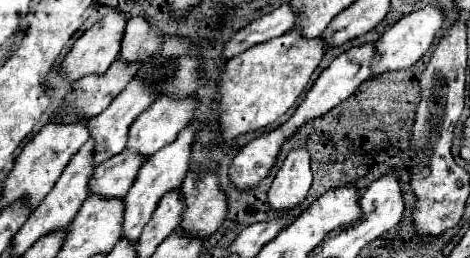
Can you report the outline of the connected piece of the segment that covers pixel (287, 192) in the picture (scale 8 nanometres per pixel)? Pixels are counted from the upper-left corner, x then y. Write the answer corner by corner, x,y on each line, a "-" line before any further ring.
302,146
290,152
284,164
280,166
268,190
268,204
276,212
294,210
304,202
310,186
312,186
310,158
308,158
308,150
304,150

